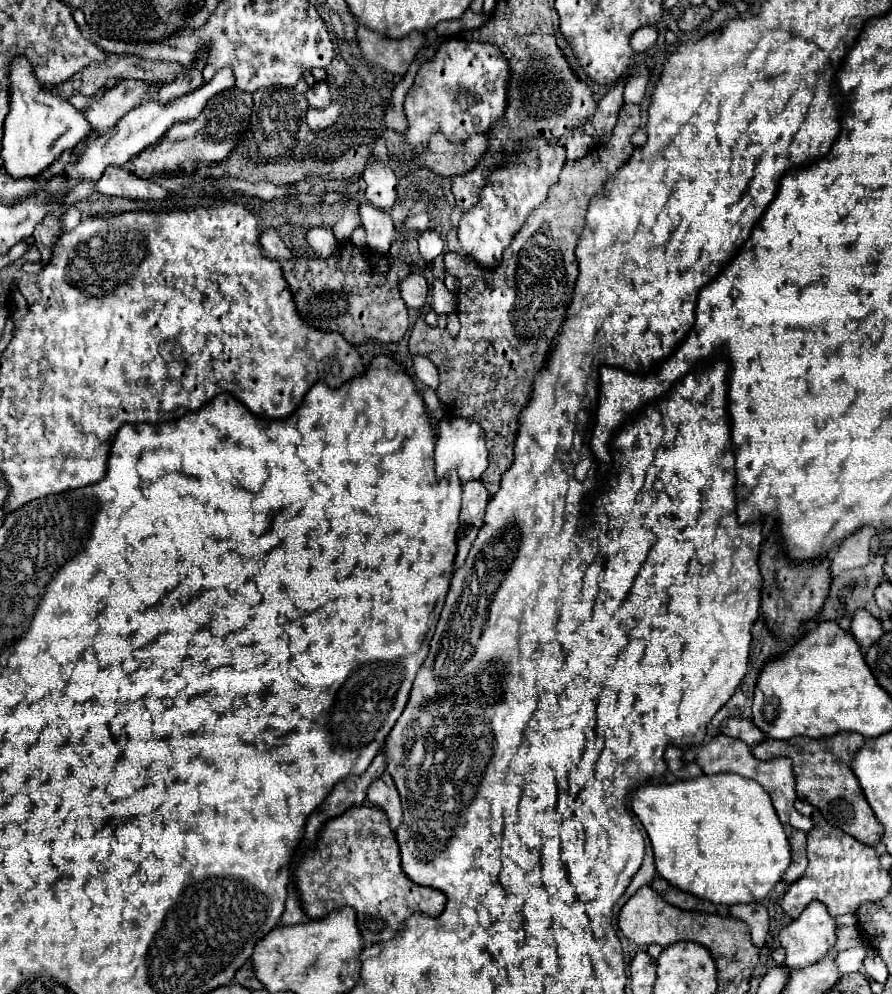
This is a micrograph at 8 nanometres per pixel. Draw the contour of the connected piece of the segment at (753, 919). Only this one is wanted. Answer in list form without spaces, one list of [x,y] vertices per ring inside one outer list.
[[[754,902],[754,904],[736,904],[736,906],[730,906],[730,914],[734,918],[744,920],[750,926],[752,942],[756,946],[762,946],[766,942],[768,928],[770,928],[770,916],[768,916],[768,910],[762,904],[758,904],[758,902]]]

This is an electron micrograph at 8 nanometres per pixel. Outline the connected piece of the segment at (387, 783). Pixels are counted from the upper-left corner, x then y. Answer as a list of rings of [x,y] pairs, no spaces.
[[[384,772],[380,778],[376,778],[370,784],[366,798],[372,806],[378,806],[388,814],[392,830],[400,828],[400,824],[402,824],[402,802],[400,802],[400,794],[392,782],[392,776],[388,772]]]

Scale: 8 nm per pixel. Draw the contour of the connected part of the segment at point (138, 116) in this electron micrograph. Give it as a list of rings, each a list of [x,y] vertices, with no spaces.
[[[222,68],[214,74],[212,80],[208,80],[206,84],[202,84],[198,90],[194,90],[192,94],[184,96],[184,98],[178,98],[170,104],[160,104],[158,100],[152,100],[152,102],[146,102],[142,106],[136,106],[134,110],[130,110],[124,118],[120,118],[120,122],[106,134],[98,136],[96,140],[92,140],[86,150],[66,164],[66,174],[72,182],[78,182],[78,180],[98,180],[104,172],[106,166],[110,164],[116,164],[116,166],[122,166],[126,164],[132,156],[136,156],[138,152],[154,146],[160,136],[176,122],[184,122],[184,120],[192,120],[200,114],[200,110],[206,106],[208,98],[212,98],[214,94],[218,94],[220,90],[226,90],[226,88],[232,88],[234,86],[234,74],[230,68]]]

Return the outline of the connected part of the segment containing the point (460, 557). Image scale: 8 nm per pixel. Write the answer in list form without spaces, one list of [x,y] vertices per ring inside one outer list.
[[[474,480],[462,486],[462,512],[460,512],[460,528],[456,534],[458,552],[456,552],[454,568],[460,568],[466,562],[468,550],[482,526],[486,504],[488,504],[488,492],[482,486],[482,482]]]

